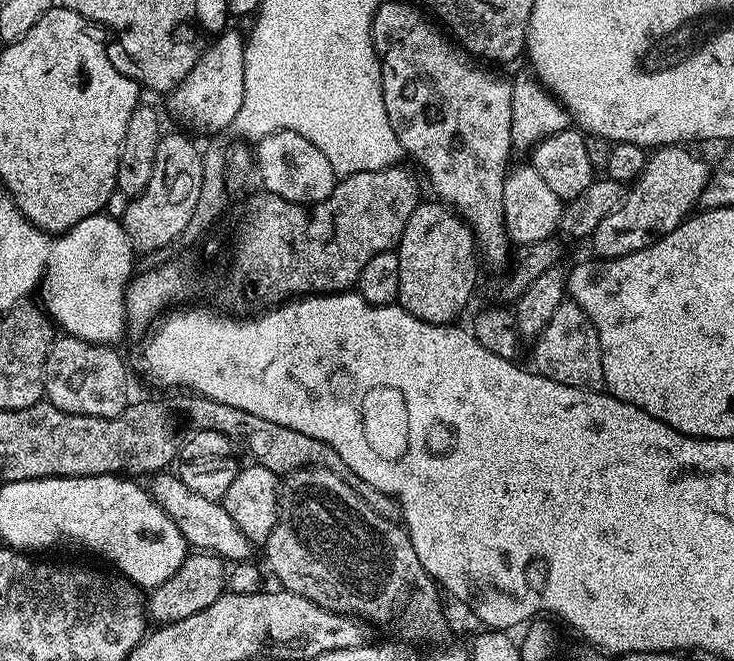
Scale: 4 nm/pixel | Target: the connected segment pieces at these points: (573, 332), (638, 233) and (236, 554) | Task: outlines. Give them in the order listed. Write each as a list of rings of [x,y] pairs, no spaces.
[[[571,302],[560,304],[558,310],[554,310],[550,322],[546,322],[546,326],[540,331],[539,336],[535,337],[534,344],[536,344],[536,349],[532,352],[533,358],[536,359],[534,368],[540,375],[550,378],[559,384],[574,386],[575,388],[591,388],[593,390],[604,388],[602,350],[598,342],[596,327],[592,324],[591,318],[577,304]]]
[[[661,146],[649,155],[642,174],[625,191],[623,202],[613,212],[606,214],[606,218],[598,222],[598,230],[592,232],[590,243],[597,257],[613,260],[642,250],[661,236],[670,234],[683,220],[688,219],[693,209],[700,204],[700,195],[704,193],[704,187],[710,175],[710,164],[707,164],[702,157],[695,156],[692,150],[688,146]]]
[[[165,470],[153,475],[150,491],[158,506],[162,506],[162,510],[172,519],[174,526],[178,526],[184,541],[193,549],[210,552],[225,562],[251,561],[254,546],[250,538],[246,538],[246,534],[242,534],[238,526],[234,526],[234,518],[226,514],[223,503],[202,498],[202,494],[194,494],[194,490],[187,488],[186,482],[182,482],[179,475],[172,473],[171,476],[170,473],[171,471]]]

